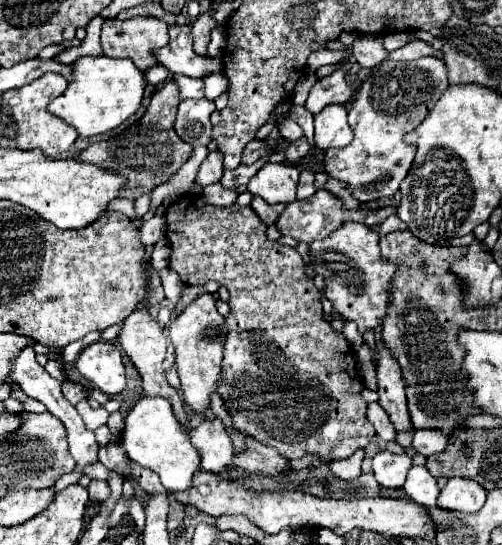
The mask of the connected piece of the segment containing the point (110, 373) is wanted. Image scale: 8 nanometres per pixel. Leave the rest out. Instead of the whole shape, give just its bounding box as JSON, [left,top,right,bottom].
[78,340,126,396]

